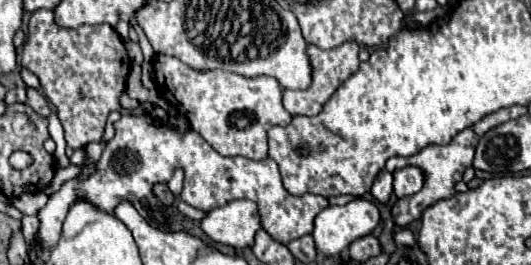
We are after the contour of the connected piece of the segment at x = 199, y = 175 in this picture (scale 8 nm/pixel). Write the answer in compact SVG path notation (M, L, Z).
M123 114L113 126L115 126L115 136L107 142L107 148L103 150L99 158L97 172L91 174L85 182L77 178L65 182L61 190L49 198L45 208L39 210L37 216L39 216L41 226L37 232L37 240L41 240L41 246L51 248L57 244L67 210L75 200L85 198L97 208L105 212L113 212L113 208L117 208L117 204L125 200L127 202L145 200L153 184L169 182L175 170L183 170L185 174L183 200L189 206L209 212L237 198L253 200L257 204L263 230L281 244L289 244L295 238L311 234L313 218L323 208L329 206L329 200L323 196L317 196L317 194L293 196L287 190L283 190L281 174L277 170L277 164L271 158L263 158L257 162L249 158L241 158L241 156L225 158L217 154L191 128L187 132L177 132L165 122L155 120L151 114L141 114L141 116Z

